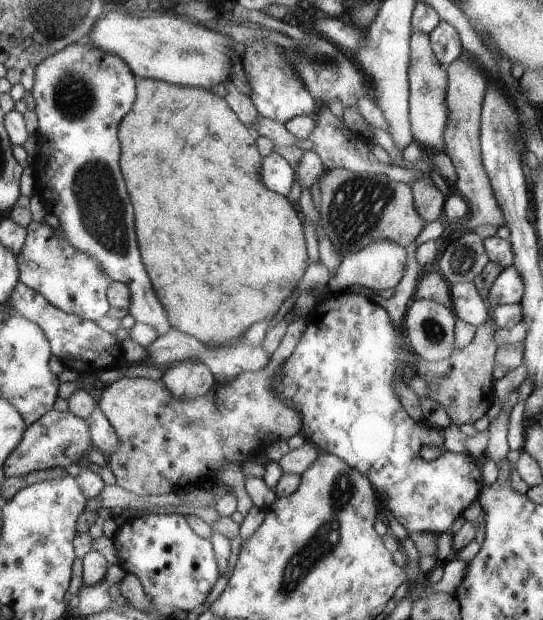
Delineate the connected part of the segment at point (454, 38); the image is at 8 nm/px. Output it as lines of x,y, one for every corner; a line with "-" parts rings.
441,20
439,25
428,35
433,55
443,69
447,69
463,52
457,30

